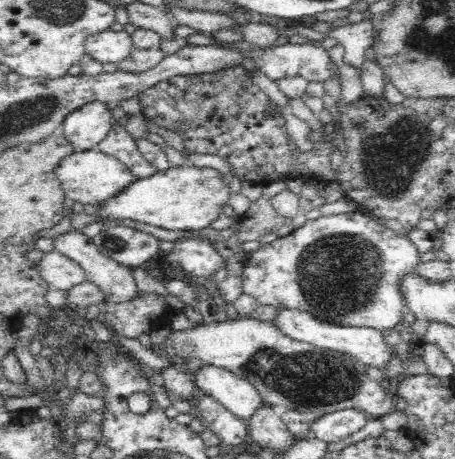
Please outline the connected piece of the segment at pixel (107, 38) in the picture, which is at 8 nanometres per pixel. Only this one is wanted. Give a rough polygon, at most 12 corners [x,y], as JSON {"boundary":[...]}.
{"boundary":[[106,29],[85,38],[85,52],[119,63],[133,49],[131,34]]}

